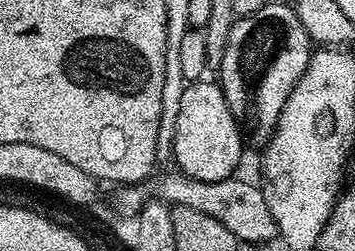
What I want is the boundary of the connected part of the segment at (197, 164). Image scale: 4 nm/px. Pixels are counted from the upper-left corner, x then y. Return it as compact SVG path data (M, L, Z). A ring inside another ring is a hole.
M202 79L186 84L180 100L173 160L176 168L189 177L222 181L224 177L232 177L238 172L243 129L234 117L220 84L216 80L209 80Z

